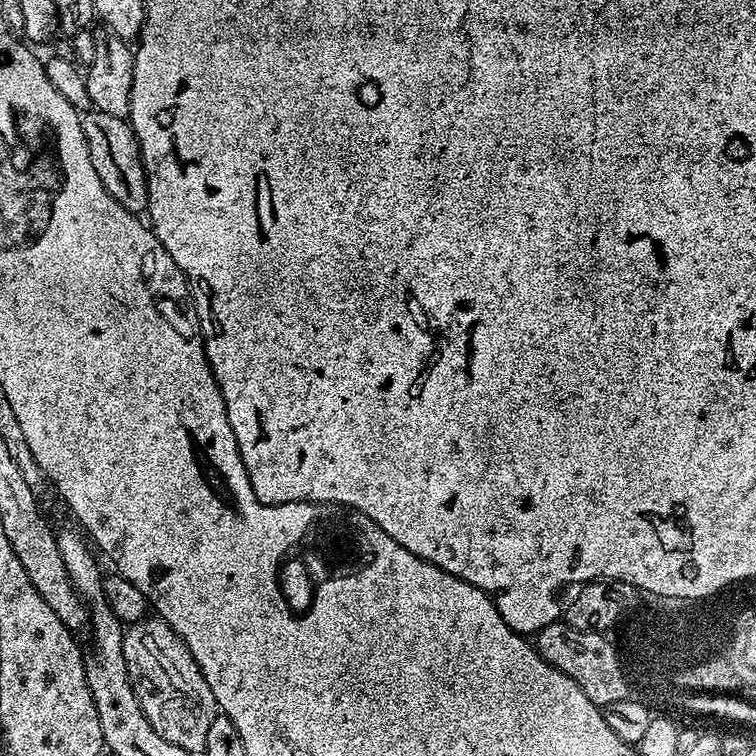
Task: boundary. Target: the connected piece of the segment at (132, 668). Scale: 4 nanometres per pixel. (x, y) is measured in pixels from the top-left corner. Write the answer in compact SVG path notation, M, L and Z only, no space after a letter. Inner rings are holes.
M148 614L137 624L125 627L122 654L126 658L134 694L138 694L138 702L150 726L154 726L166 742L182 746L189 754L203 753L210 722L214 722L218 709L214 694L210 686L206 686L206 678L194 662L194 654L190 654L186 642L182 642L166 621Z

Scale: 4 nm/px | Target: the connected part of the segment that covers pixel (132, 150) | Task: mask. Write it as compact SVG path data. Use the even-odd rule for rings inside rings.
M88 110L82 116L86 146L90 150L90 162L94 162L94 171L102 178L102 186L126 210L143 213L148 206L148 175L144 172L142 154L138 138L131 123L122 117Z

